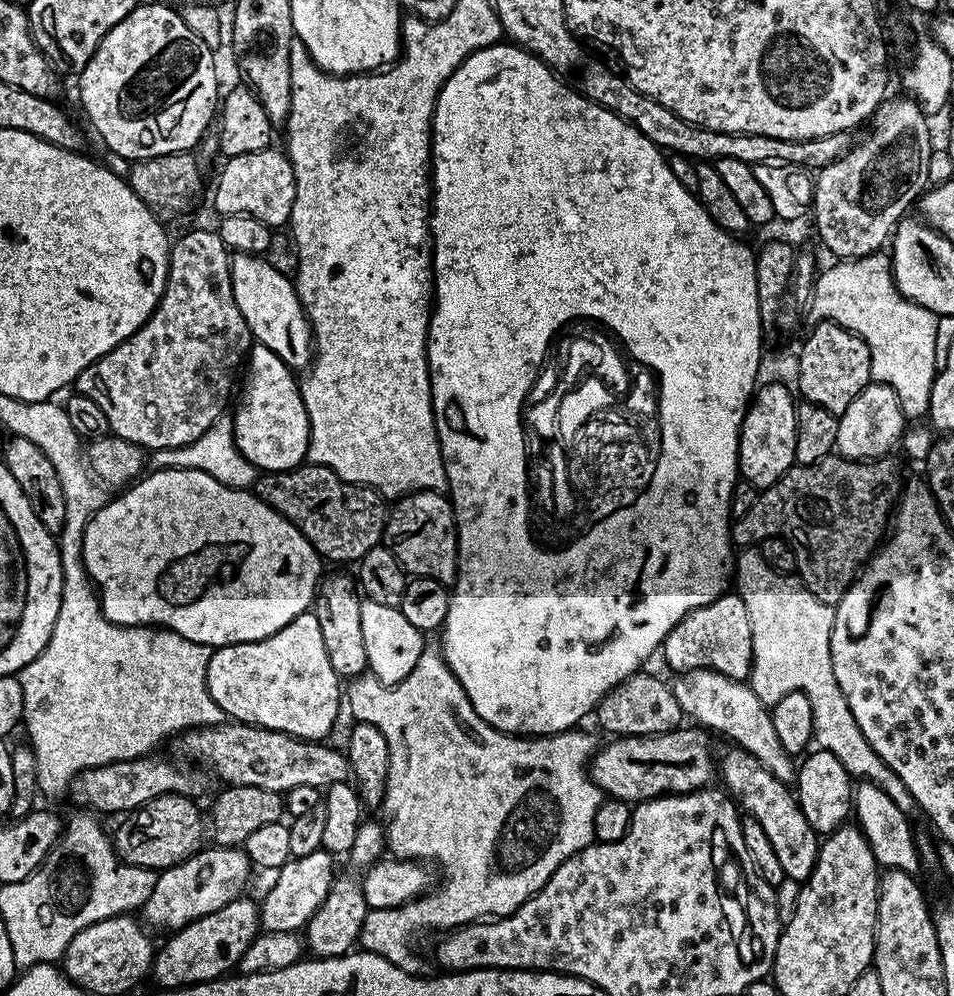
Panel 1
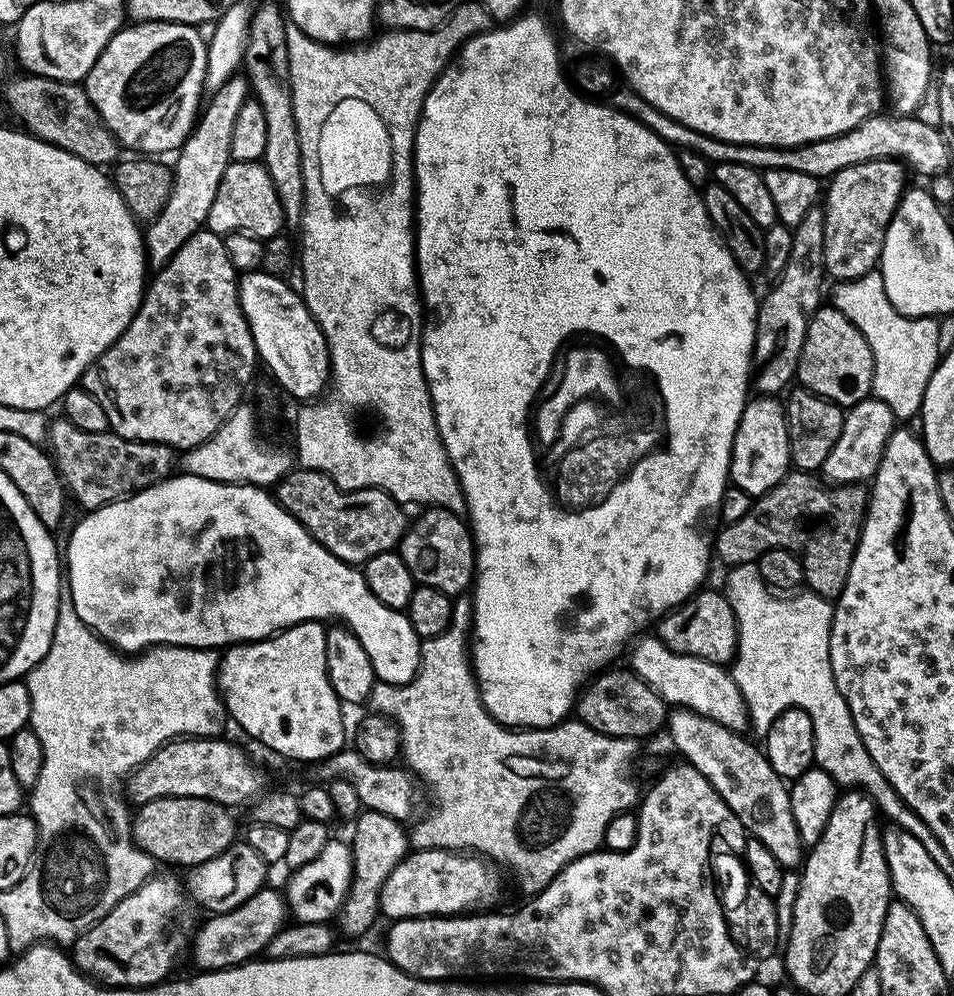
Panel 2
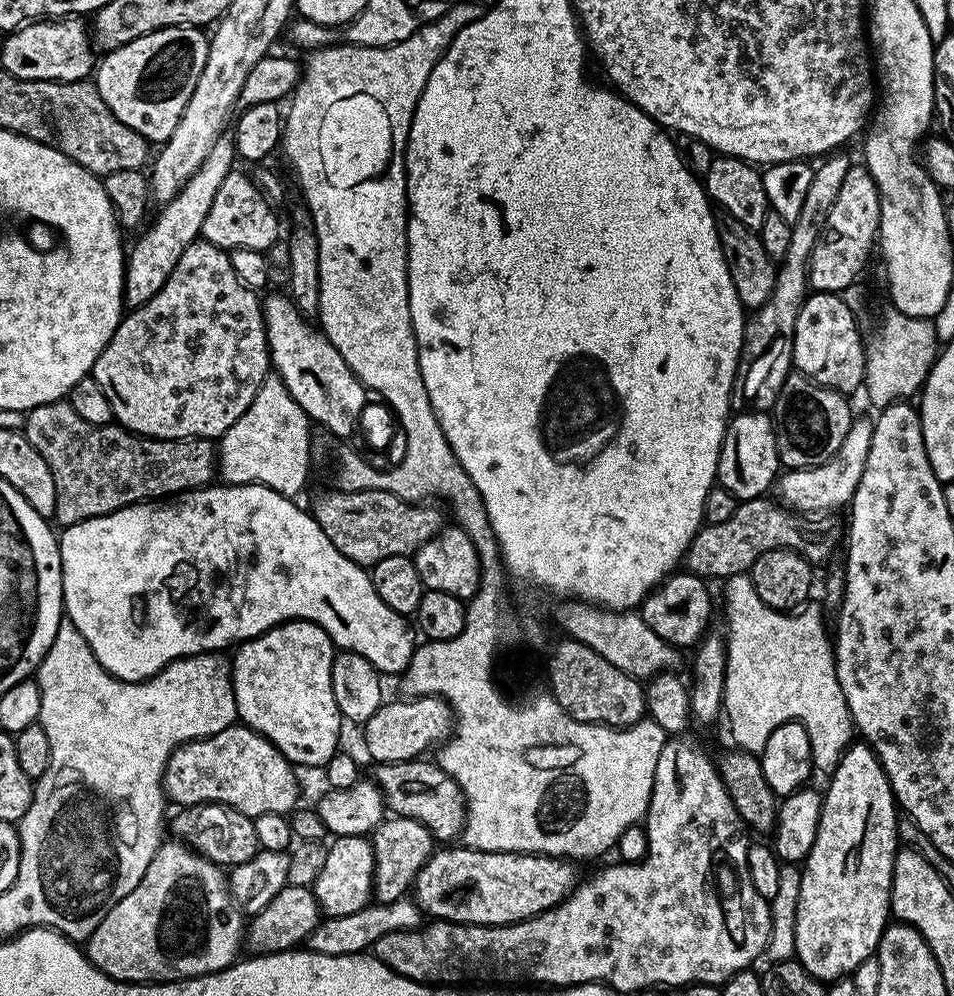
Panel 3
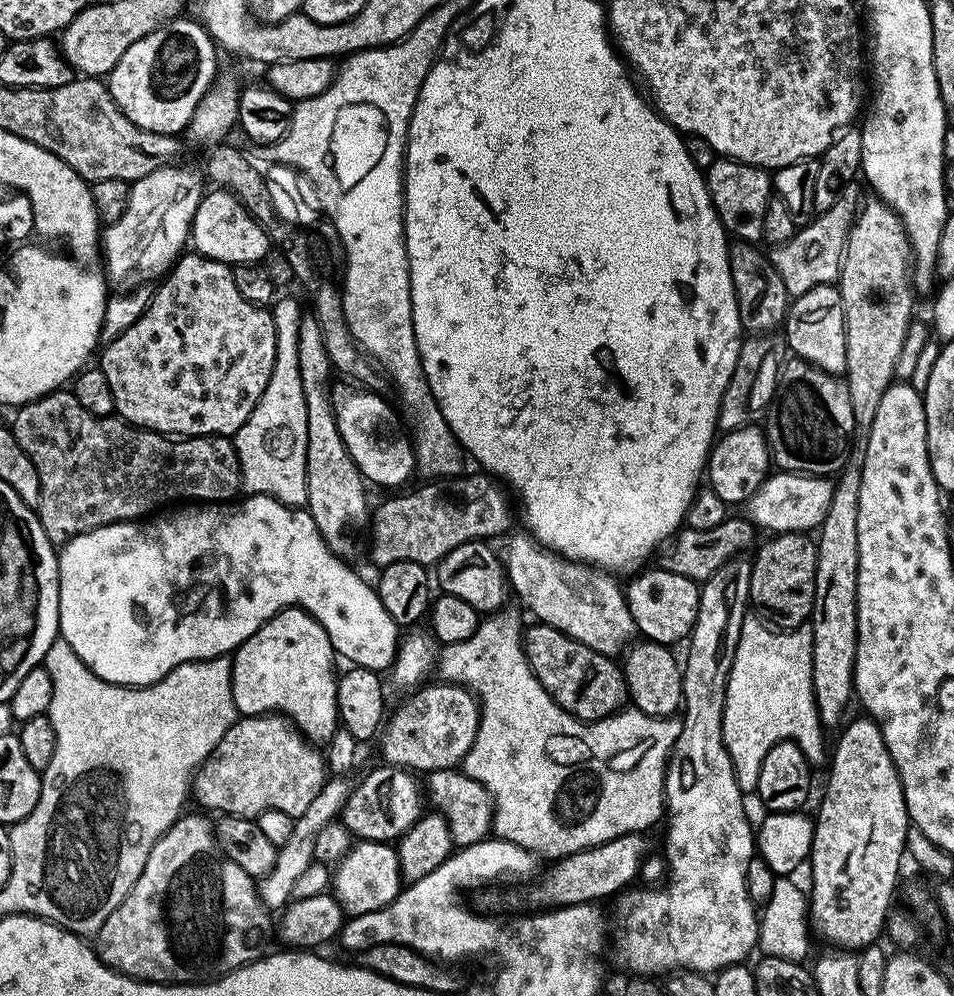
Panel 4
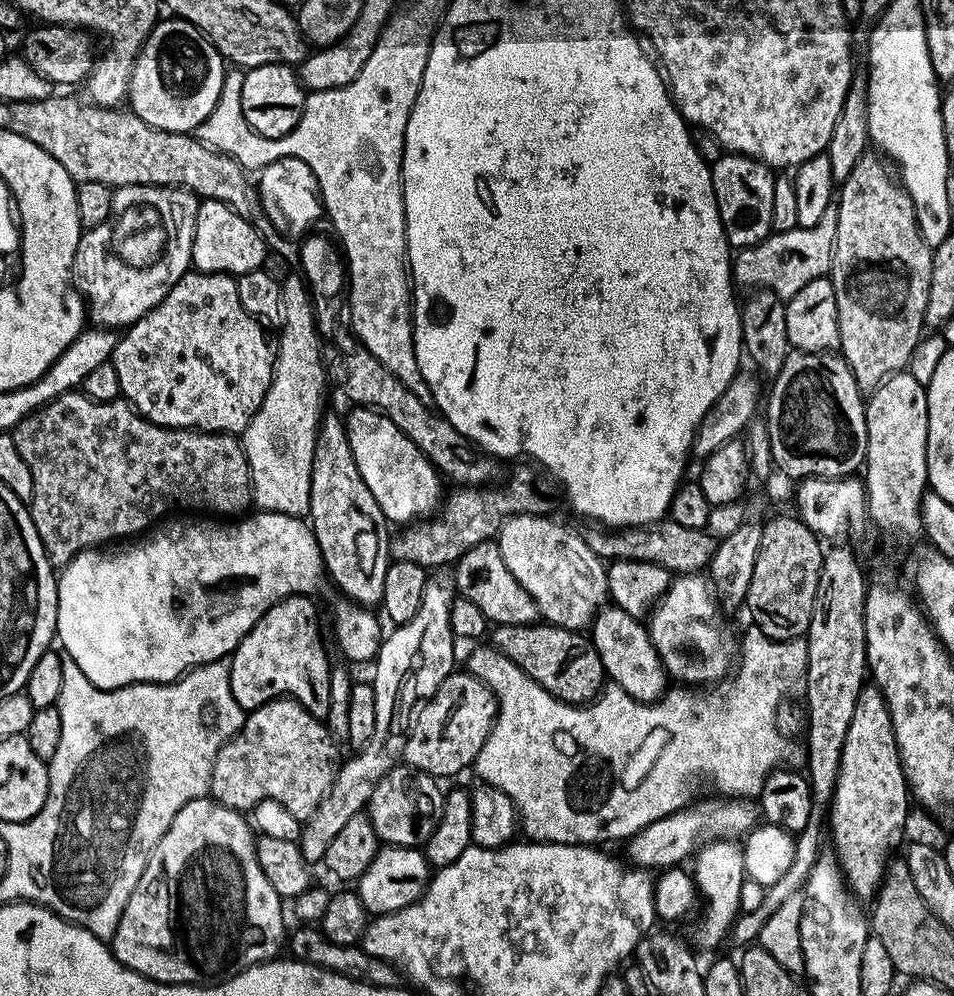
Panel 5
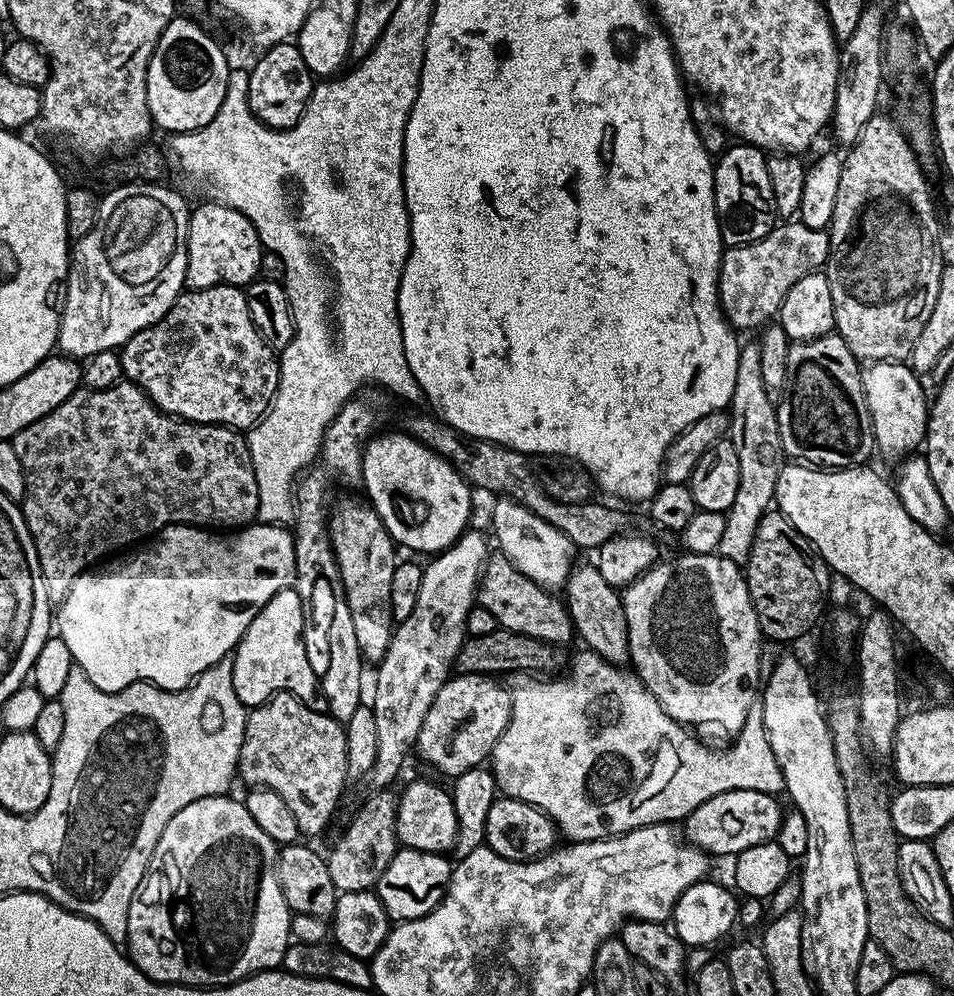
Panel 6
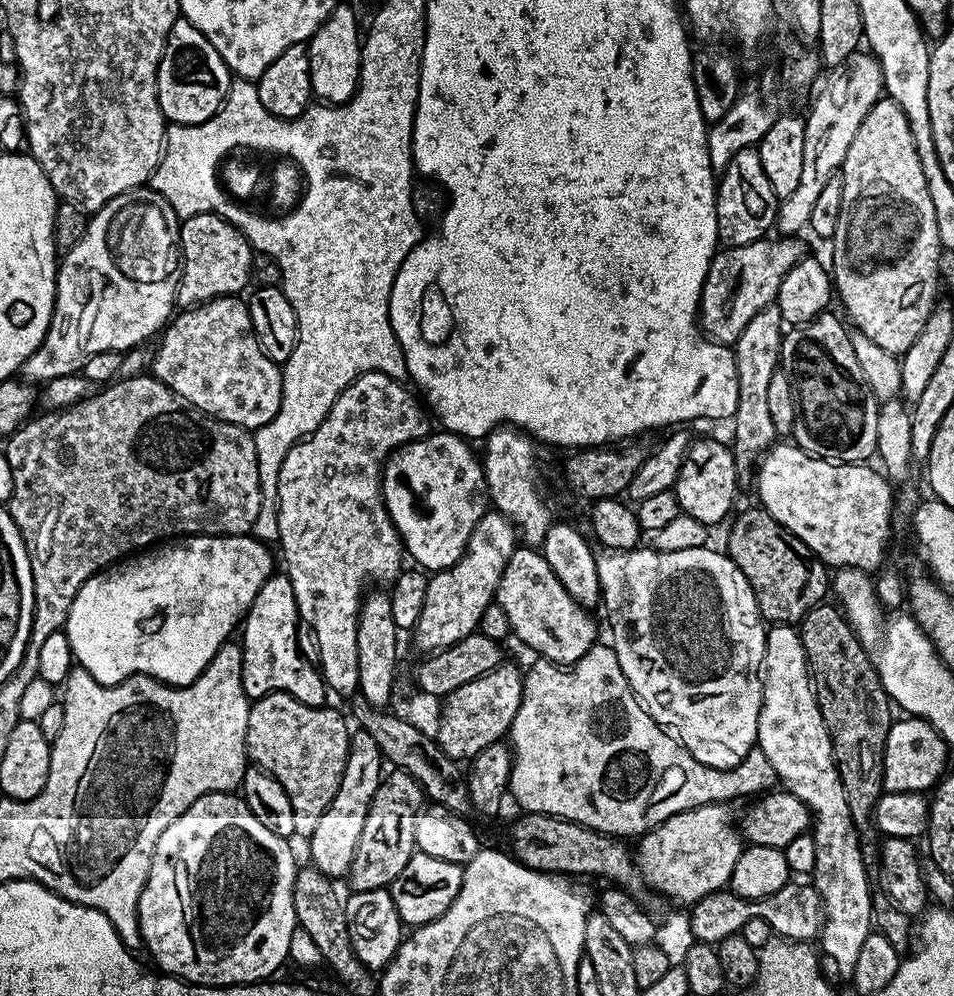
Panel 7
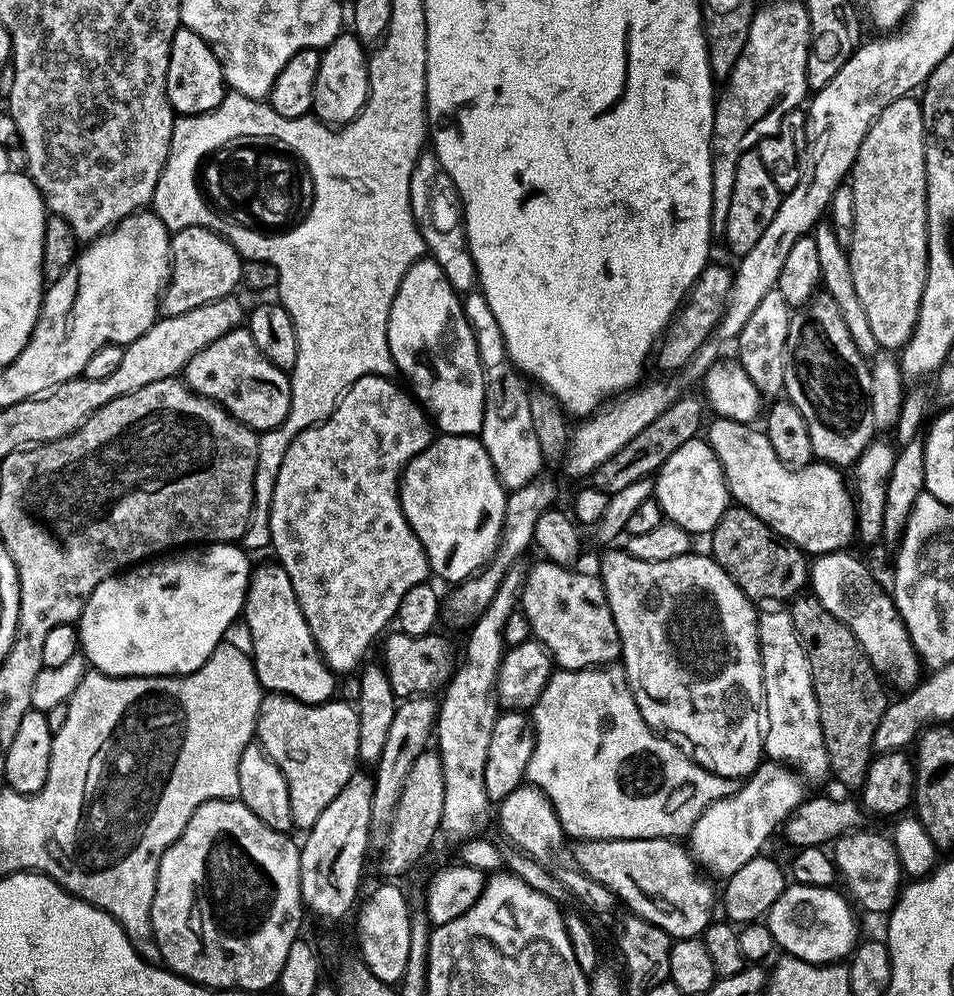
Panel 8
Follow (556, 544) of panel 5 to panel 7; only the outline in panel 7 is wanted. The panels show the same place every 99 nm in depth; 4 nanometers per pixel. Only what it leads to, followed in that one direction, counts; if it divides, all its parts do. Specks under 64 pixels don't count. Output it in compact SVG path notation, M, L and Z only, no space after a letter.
M501 426L494 432L489 432L484 444L484 456L482 452L482 463L484 465L484 481L488 484L488 499L491 507L500 512L516 528L519 539L528 546L543 545L544 536L548 533L554 517L550 509L544 505L540 492L536 489L536 456L532 453L534 441L527 432L511 426Z

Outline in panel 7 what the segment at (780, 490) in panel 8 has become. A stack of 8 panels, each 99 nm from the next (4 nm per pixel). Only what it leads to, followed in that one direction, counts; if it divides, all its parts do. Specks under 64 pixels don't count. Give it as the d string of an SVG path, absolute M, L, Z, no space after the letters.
M780 442L764 453L754 476L754 492L760 495L759 507L786 526L790 534L806 542L806 546L825 566L836 570L860 568L872 574L885 563L888 539L892 536L892 504L894 508L893 485L883 471L875 472L872 466L868 462L838 464L835 460L817 460L797 448L795 443Z

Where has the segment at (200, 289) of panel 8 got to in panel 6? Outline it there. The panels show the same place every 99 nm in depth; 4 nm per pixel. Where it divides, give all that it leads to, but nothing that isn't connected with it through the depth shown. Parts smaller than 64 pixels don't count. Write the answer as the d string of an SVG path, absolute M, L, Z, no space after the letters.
M203 202L191 209L188 218L188 269L186 284L189 289L209 288L219 284L247 286L260 272L262 238L255 226L237 208L228 204Z

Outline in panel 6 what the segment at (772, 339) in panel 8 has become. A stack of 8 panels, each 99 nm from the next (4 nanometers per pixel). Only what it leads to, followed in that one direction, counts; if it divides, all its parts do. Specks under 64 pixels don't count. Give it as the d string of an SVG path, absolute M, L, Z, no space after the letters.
M745 343L738 354L738 374L734 374L734 394L730 405L730 442L738 454L738 494L725 515L726 530L722 530L719 555L733 560L736 565L747 565L754 546L758 522L773 507L780 472L786 457L782 434L778 434L776 405L766 398L762 382L762 354L759 343Z

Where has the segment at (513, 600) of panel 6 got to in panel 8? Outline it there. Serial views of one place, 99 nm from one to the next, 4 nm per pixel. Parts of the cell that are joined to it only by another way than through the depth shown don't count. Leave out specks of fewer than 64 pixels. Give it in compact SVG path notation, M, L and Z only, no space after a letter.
M541 559L541 564L527 569L524 577L524 589L520 592L519 611L528 619L533 637L546 646L553 661L561 669L579 672L582 668L608 666L620 660L620 639L618 626L614 626L614 614L610 610L610 602L606 596L603 582L599 575L587 576L584 572L572 572L571 567L554 564L551 560Z

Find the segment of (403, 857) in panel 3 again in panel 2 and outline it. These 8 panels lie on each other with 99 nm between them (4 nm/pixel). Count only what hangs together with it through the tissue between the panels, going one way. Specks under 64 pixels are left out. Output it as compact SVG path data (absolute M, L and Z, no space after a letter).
M367 810L355 817L352 828L352 885L346 894L344 904L338 913L339 931L348 936L364 936L380 916L380 895L382 882L390 878L394 866L402 862L402 858L410 851L410 836L401 821L390 818L386 814L378 814Z

